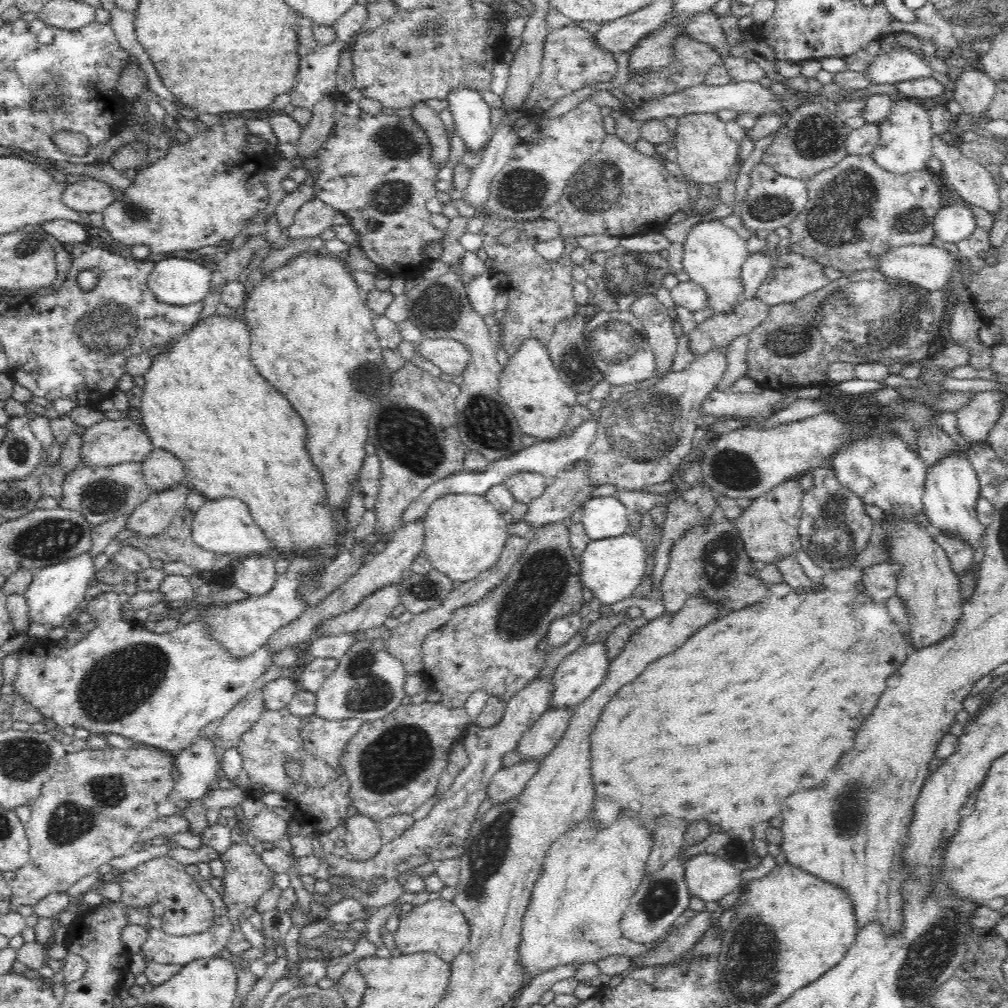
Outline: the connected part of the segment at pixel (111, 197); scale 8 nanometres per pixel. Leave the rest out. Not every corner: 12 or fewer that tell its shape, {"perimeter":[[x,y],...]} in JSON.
{"perimeter":[[81,178],[61,200],[75,212],[102,213],[119,200],[107,183]]}

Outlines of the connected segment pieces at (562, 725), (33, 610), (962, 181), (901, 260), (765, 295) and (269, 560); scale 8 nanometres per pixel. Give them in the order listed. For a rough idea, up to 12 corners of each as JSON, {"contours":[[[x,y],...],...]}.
{"contours":[[[547,711],[524,732],[522,761],[539,764],[564,737],[573,712]],[[88,552],[41,568],[24,594],[29,623],[63,626],[95,568]],[[933,135],[947,188],[967,204],[1002,211],[999,186],[982,164]],[[929,243],[894,248],[876,270],[929,291],[948,289],[953,256]],[[789,249],[772,260],[756,297],[796,302],[831,282],[820,264]],[[275,554],[235,561],[233,584],[262,596],[276,582]]]}

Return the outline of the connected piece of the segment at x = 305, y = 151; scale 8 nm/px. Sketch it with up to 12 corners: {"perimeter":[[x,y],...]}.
{"perimeter":[[334,97],[314,105],[313,117],[296,144],[305,162],[328,140],[334,126]]}

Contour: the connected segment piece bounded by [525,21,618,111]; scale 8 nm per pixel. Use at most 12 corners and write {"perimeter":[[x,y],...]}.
{"perimeter":[[582,26],[549,31],[525,104],[546,111],[610,82],[614,53]]}

